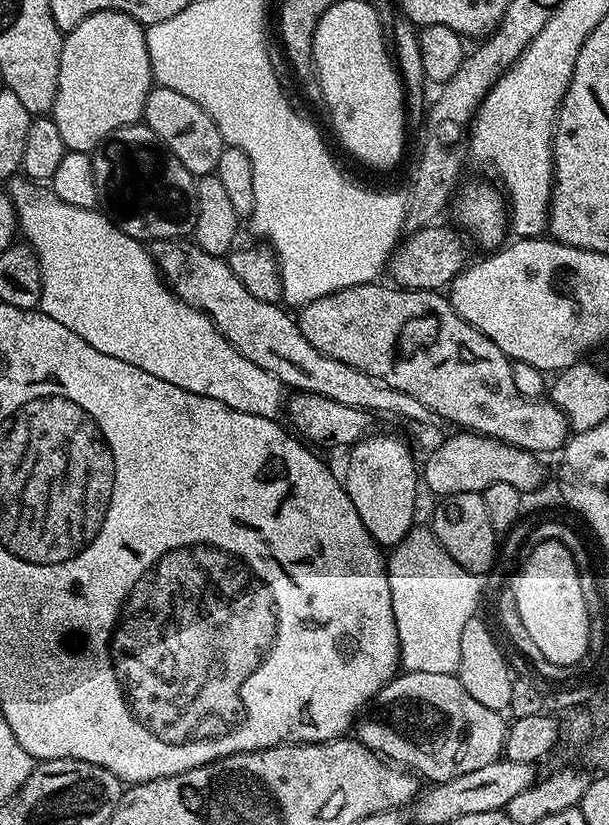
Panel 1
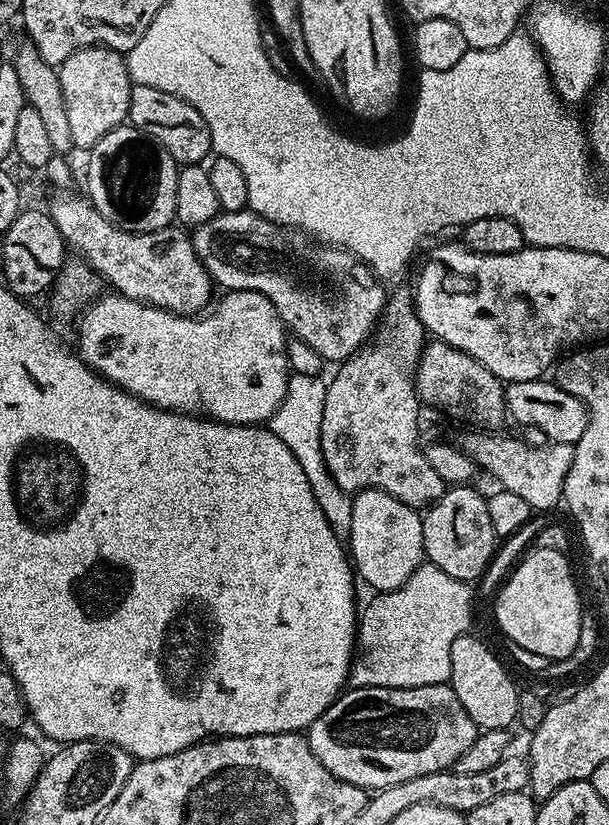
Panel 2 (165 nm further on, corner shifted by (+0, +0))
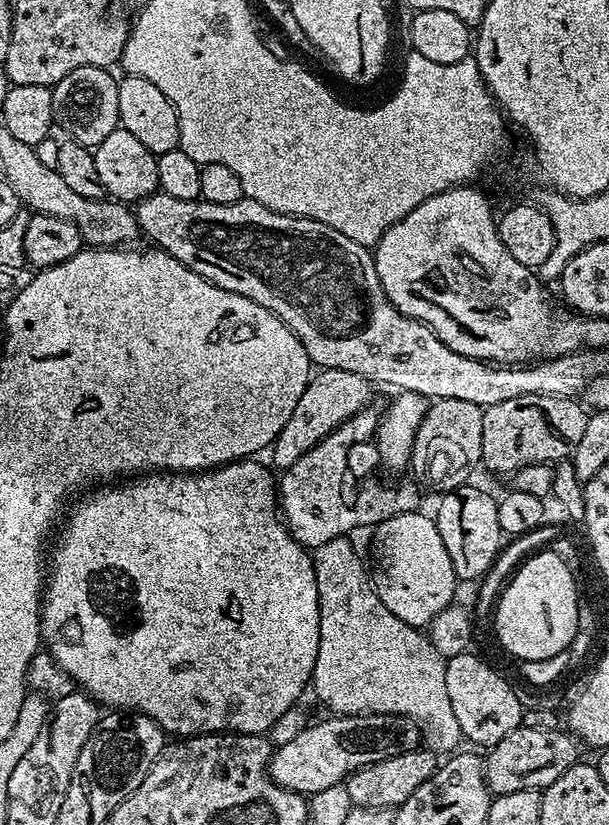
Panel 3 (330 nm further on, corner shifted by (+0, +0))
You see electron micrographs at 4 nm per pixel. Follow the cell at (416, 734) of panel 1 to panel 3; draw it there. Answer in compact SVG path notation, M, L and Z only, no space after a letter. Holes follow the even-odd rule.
M365 714L362 716L337 716L327 717L329 720L320 720L309 723L308 728L295 735L290 742L277 747L268 762L268 775L275 780L278 786L289 788L291 792L313 794L326 790L335 784L343 784L354 770L379 760L385 760L405 750L412 750L422 740L422 732L417 721L403 714Z

